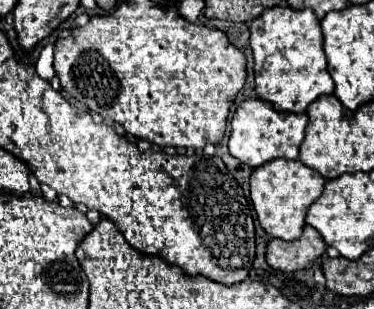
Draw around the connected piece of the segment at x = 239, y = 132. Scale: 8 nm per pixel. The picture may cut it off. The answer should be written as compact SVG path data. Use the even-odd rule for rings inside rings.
M261 99L243 101L233 119L231 119L231 135L229 135L229 153L237 157L241 163L257 169L273 159L297 159L299 147L305 139L307 115L305 113L279 113L271 107L271 103L263 103Z

